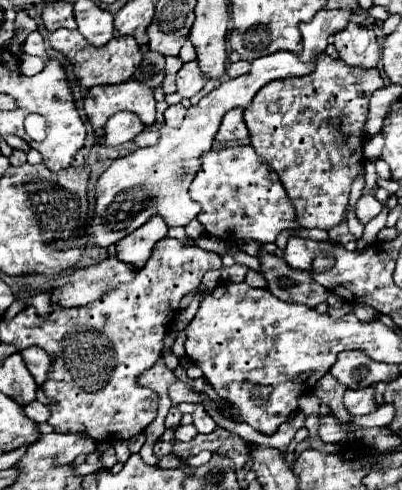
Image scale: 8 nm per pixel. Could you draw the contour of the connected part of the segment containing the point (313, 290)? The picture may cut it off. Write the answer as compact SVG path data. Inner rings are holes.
M262 250L258 256L262 264L262 276L268 280L268 290L286 302L298 302L314 308L320 302L326 302L328 290L312 280L310 272L296 272L284 264L282 258Z

